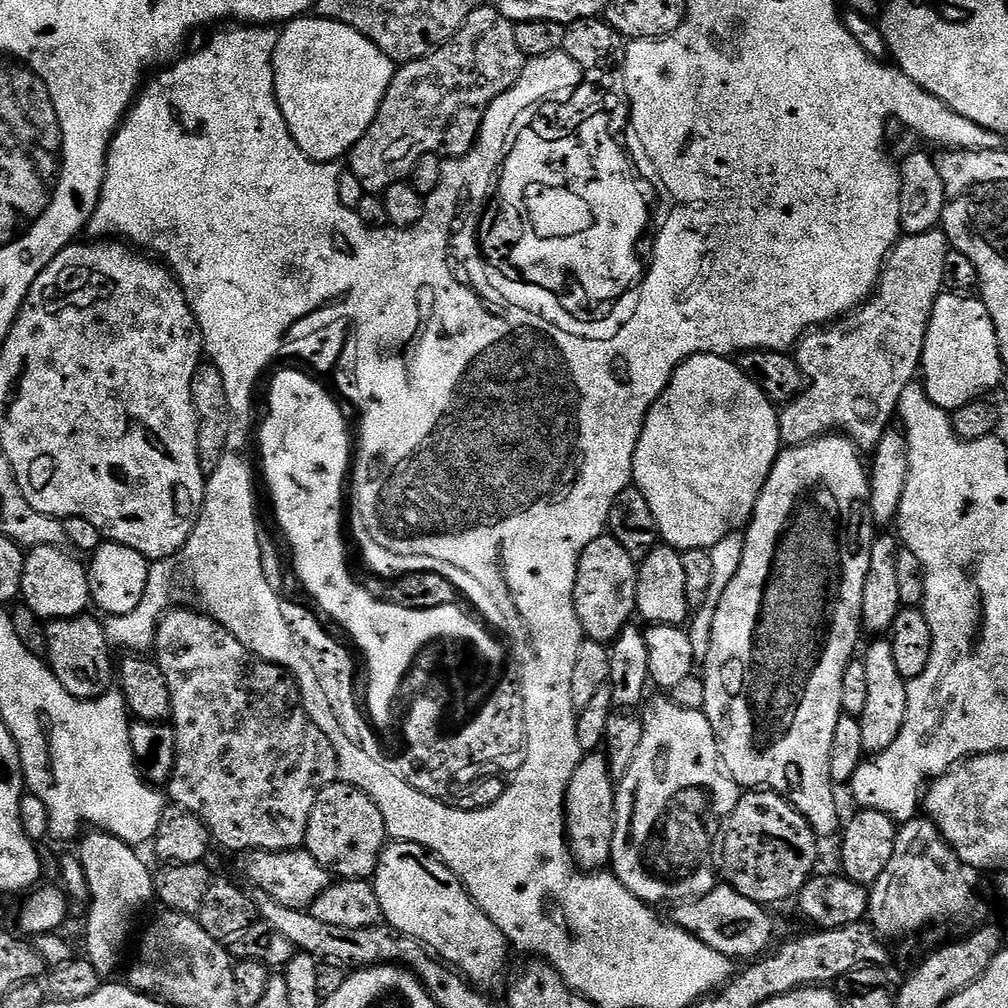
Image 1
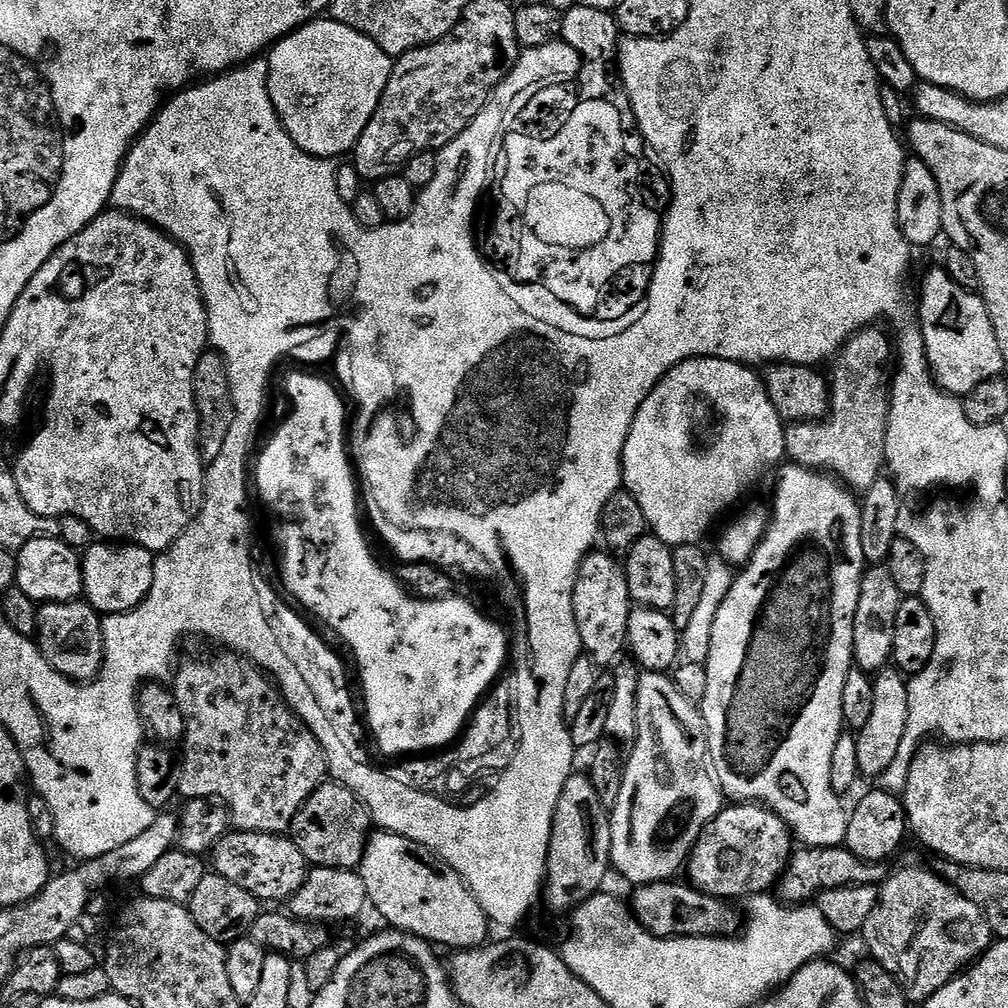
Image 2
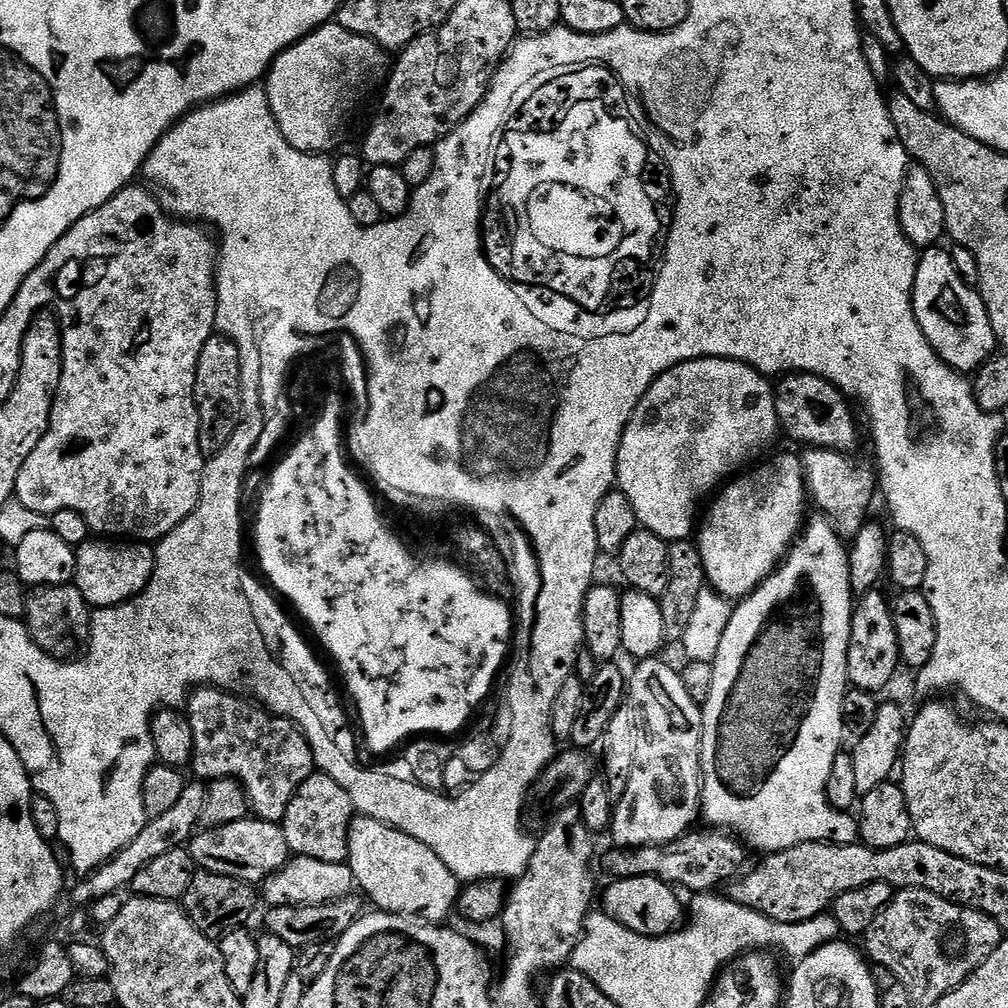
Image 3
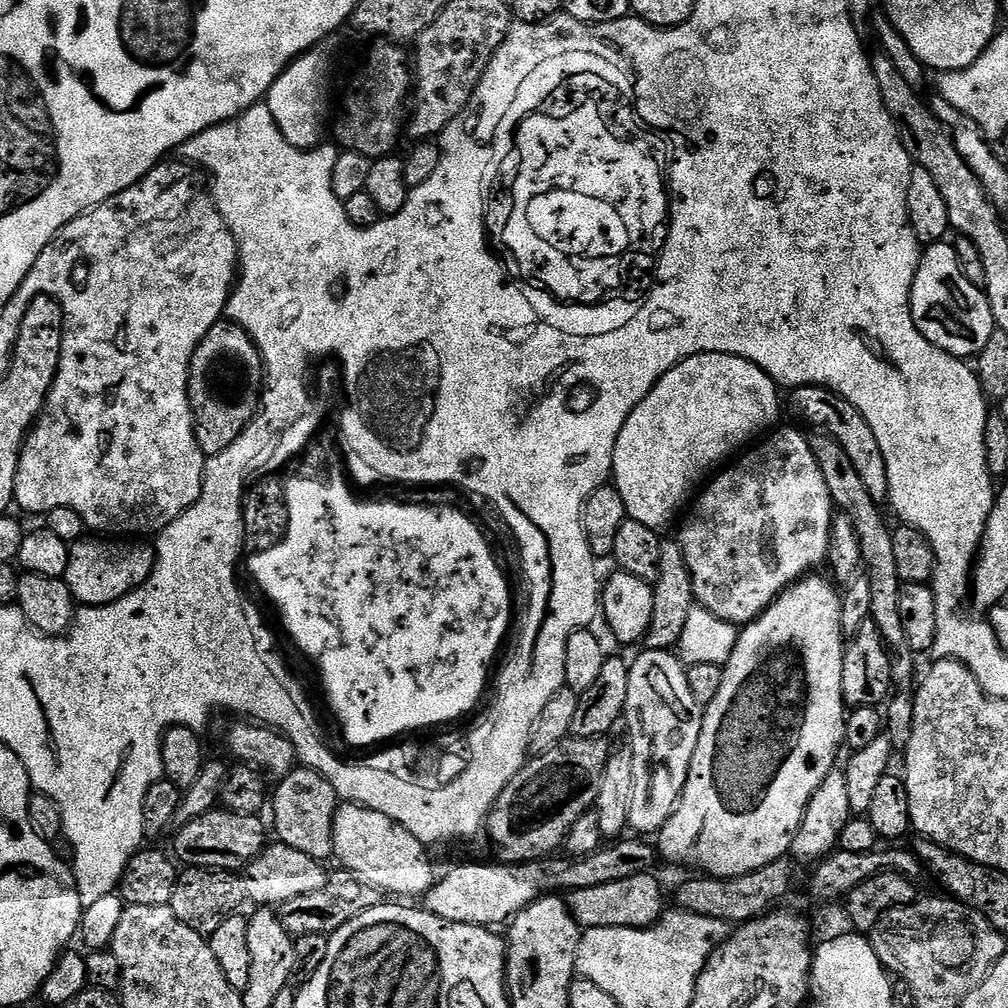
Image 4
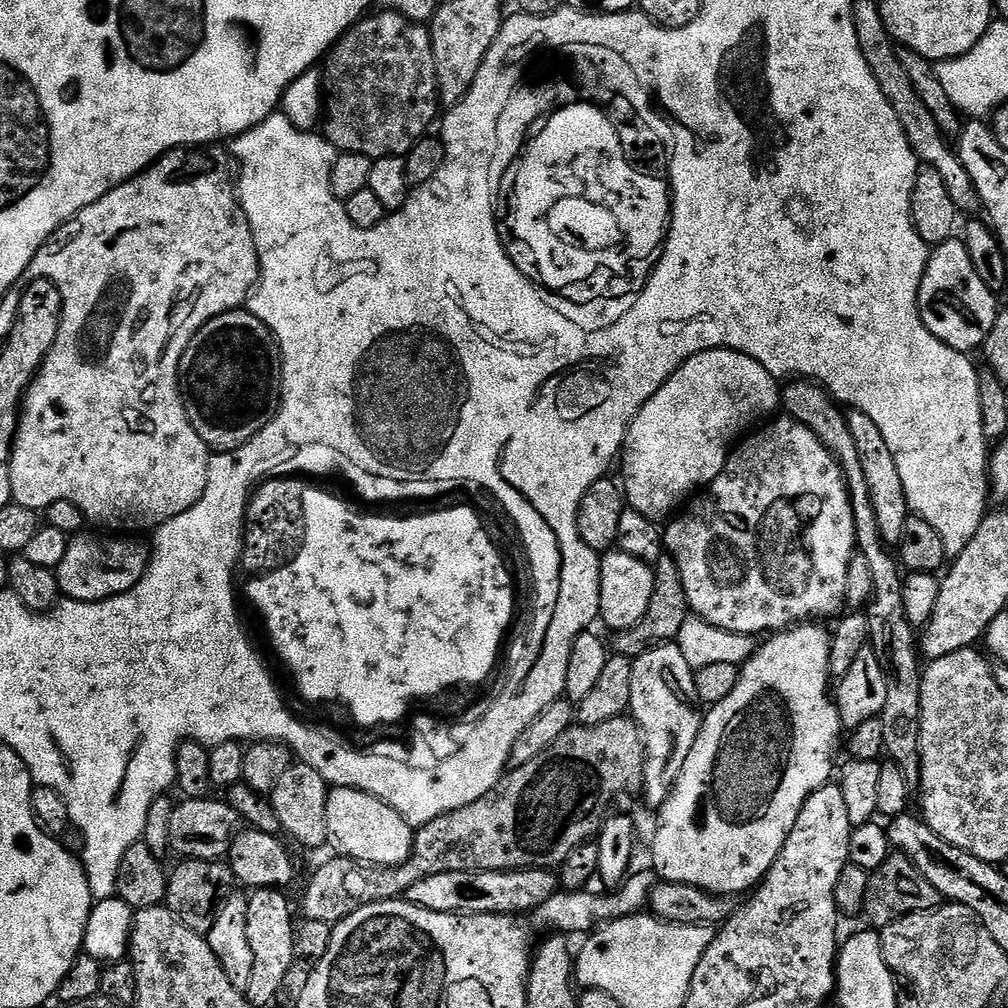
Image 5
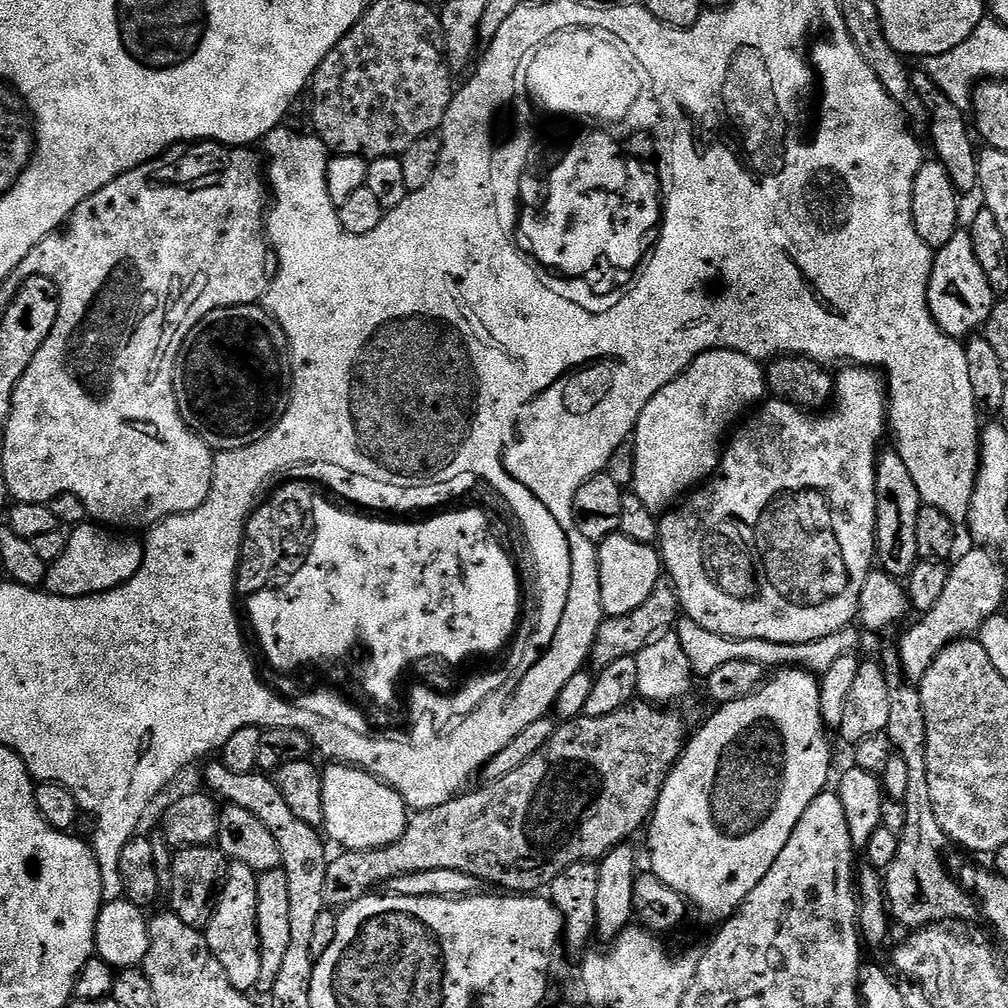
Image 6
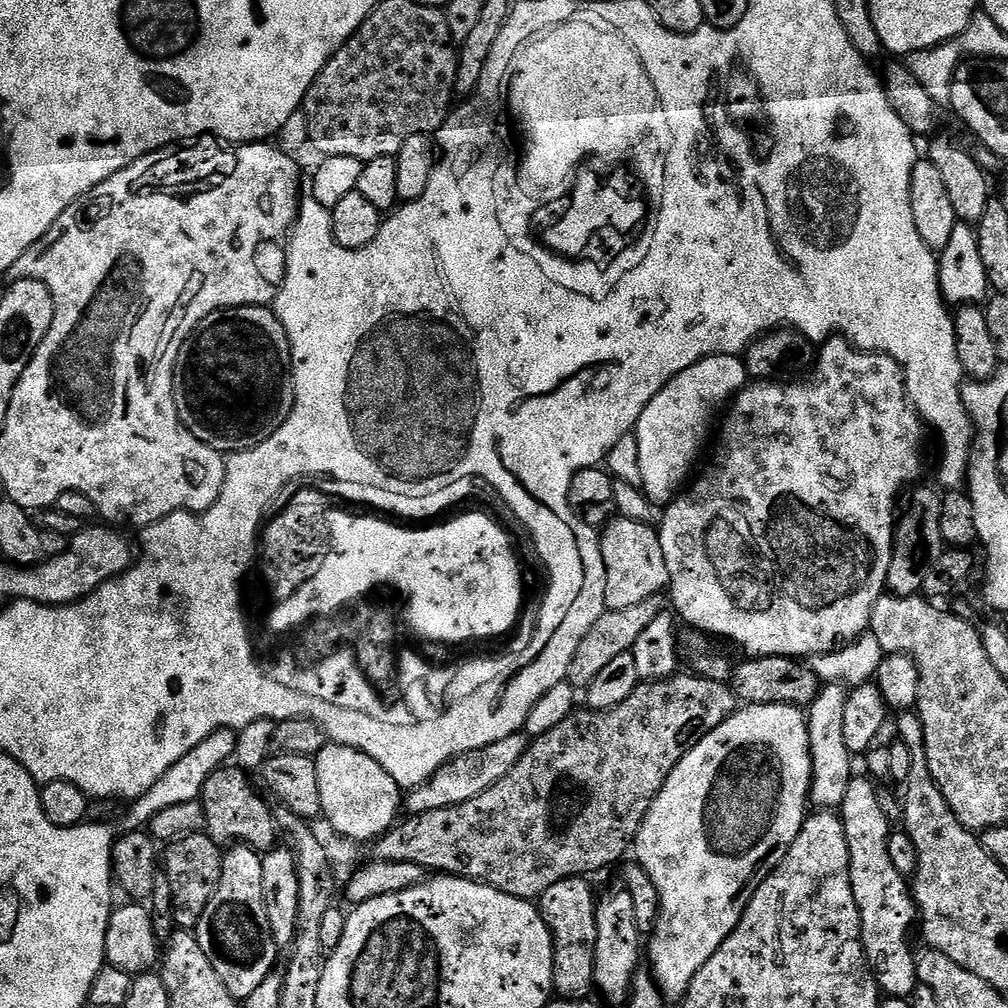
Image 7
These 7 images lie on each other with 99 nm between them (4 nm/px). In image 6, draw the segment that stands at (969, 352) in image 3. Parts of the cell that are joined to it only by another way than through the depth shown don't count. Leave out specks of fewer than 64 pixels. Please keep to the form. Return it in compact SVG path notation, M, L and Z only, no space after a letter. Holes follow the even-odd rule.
M957 230L954 238L950 238L950 242L946 242L946 246L935 249L932 258L932 273L928 283L930 314L934 318L934 322L938 322L938 326L943 332L958 341L963 341L983 329L984 323L990 318L993 303L994 293L990 282L986 282L986 274L982 270L982 266L978 266L978 258L974 258L974 242L971 231Z

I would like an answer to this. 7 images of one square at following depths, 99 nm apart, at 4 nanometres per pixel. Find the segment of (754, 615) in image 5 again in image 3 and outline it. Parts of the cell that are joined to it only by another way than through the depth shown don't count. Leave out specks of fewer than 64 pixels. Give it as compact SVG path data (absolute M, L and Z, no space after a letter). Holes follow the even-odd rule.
M780 452L777 456L771 456L760 462L765 464L757 463L741 471L719 489L718 495L711 501L712 509L705 520L703 517L694 540L696 549L700 551L707 587L714 589L719 596L726 597L730 602L743 600L767 576L776 571L777 564L788 555L789 548L796 543L806 523L804 503L809 503L810 496L806 491L801 457L792 452Z

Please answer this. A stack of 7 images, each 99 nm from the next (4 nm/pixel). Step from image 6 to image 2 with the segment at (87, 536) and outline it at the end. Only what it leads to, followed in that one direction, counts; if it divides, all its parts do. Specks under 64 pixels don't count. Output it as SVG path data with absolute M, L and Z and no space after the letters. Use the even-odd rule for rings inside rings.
M97 542L83 549L83 599L101 614L130 612L150 594L154 582L156 556L137 544L127 542Z

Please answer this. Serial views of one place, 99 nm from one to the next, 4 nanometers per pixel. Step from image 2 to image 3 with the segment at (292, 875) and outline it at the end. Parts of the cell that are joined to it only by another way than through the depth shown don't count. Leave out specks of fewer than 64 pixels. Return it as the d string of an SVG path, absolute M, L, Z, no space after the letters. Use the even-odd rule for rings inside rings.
M249 818L242 822L230 822L226 826L205 828L197 831L186 845L190 858L194 858L197 869L214 874L226 874L226 878L238 878L242 882L253 886L263 885L266 878L270 878L290 859L288 843L283 827L274 820L258 820Z

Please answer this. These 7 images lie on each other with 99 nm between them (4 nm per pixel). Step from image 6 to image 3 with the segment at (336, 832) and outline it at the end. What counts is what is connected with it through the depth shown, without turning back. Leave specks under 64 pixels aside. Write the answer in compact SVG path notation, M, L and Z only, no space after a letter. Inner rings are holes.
M357 815L353 819L348 835L346 863L352 870L352 879L358 885L359 891L365 897L368 895L376 903L373 905L381 912L394 912L397 916L409 918L419 917L421 915L419 912L424 912L425 921L444 922L447 921L444 919L454 912L460 899L461 881L457 880L456 875L446 867L442 858L438 858L438 854L430 850L430 846L422 846L418 838L410 838L410 834L399 832L396 828L391 828L388 824L378 822L369 816Z

